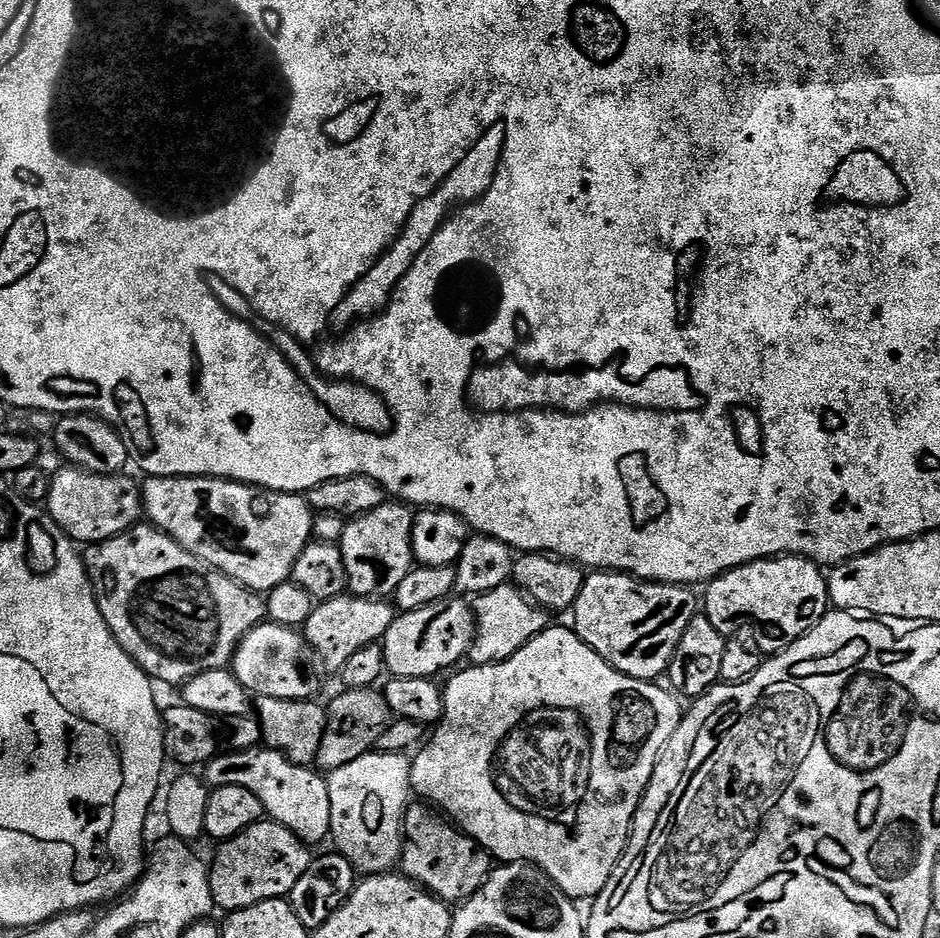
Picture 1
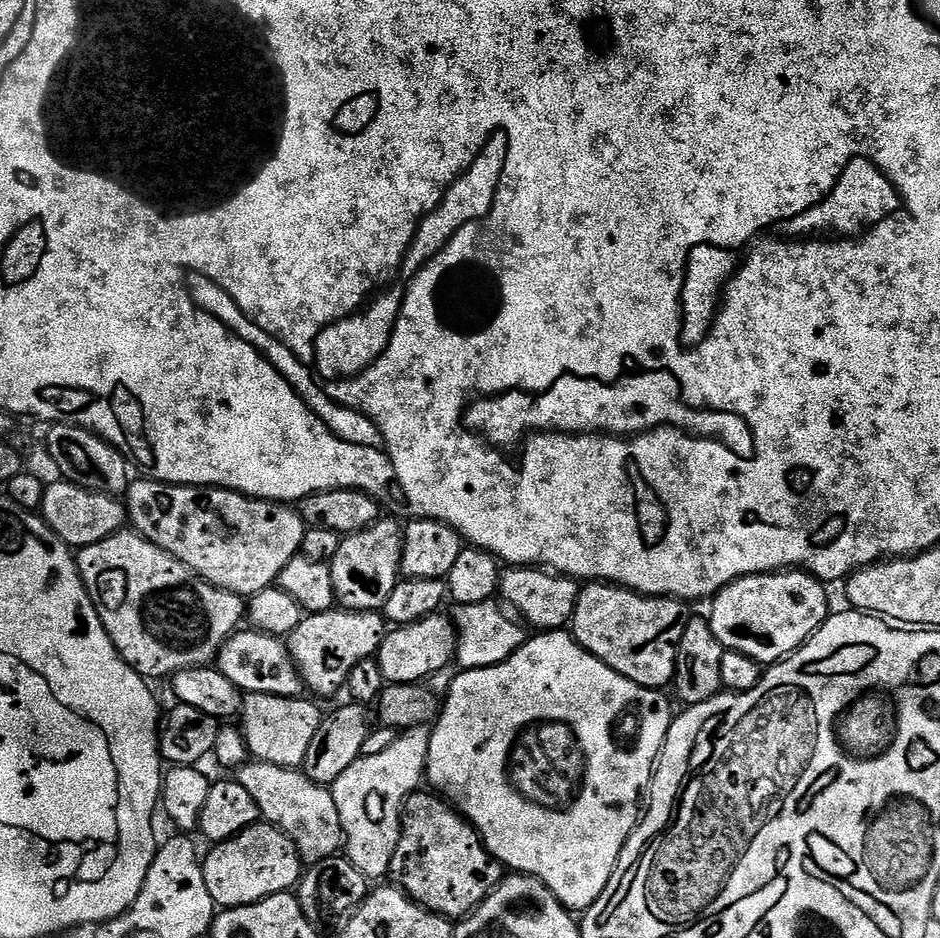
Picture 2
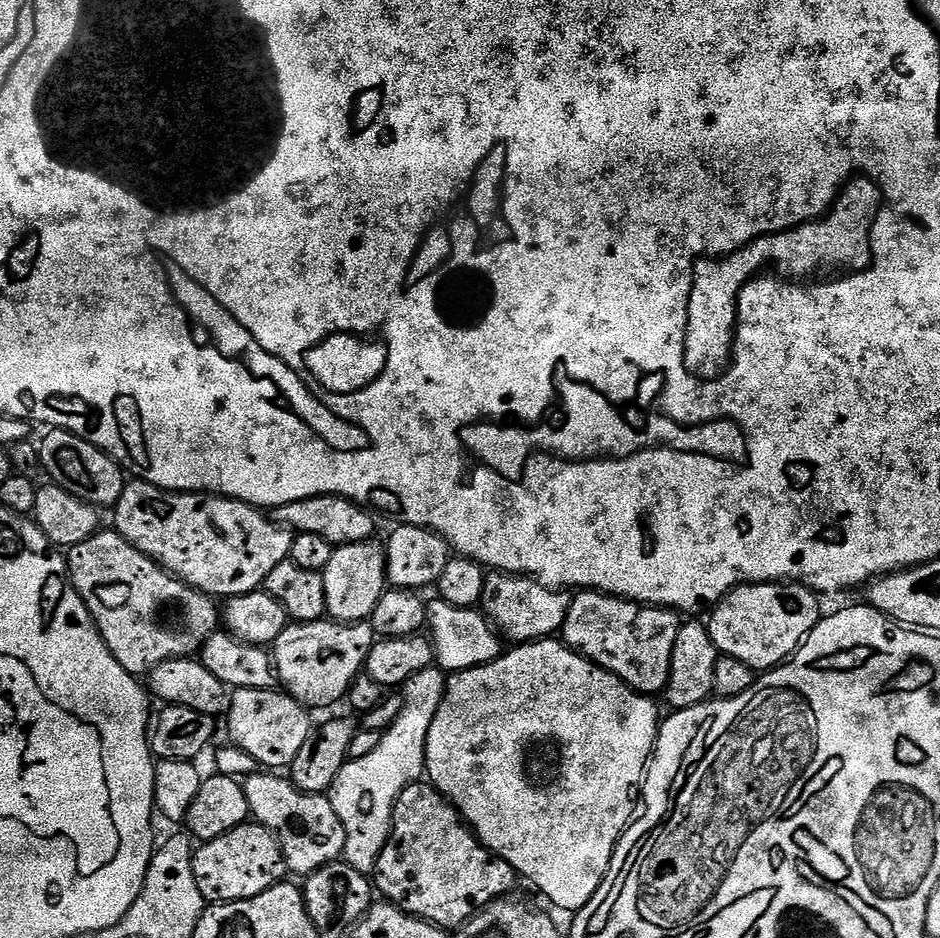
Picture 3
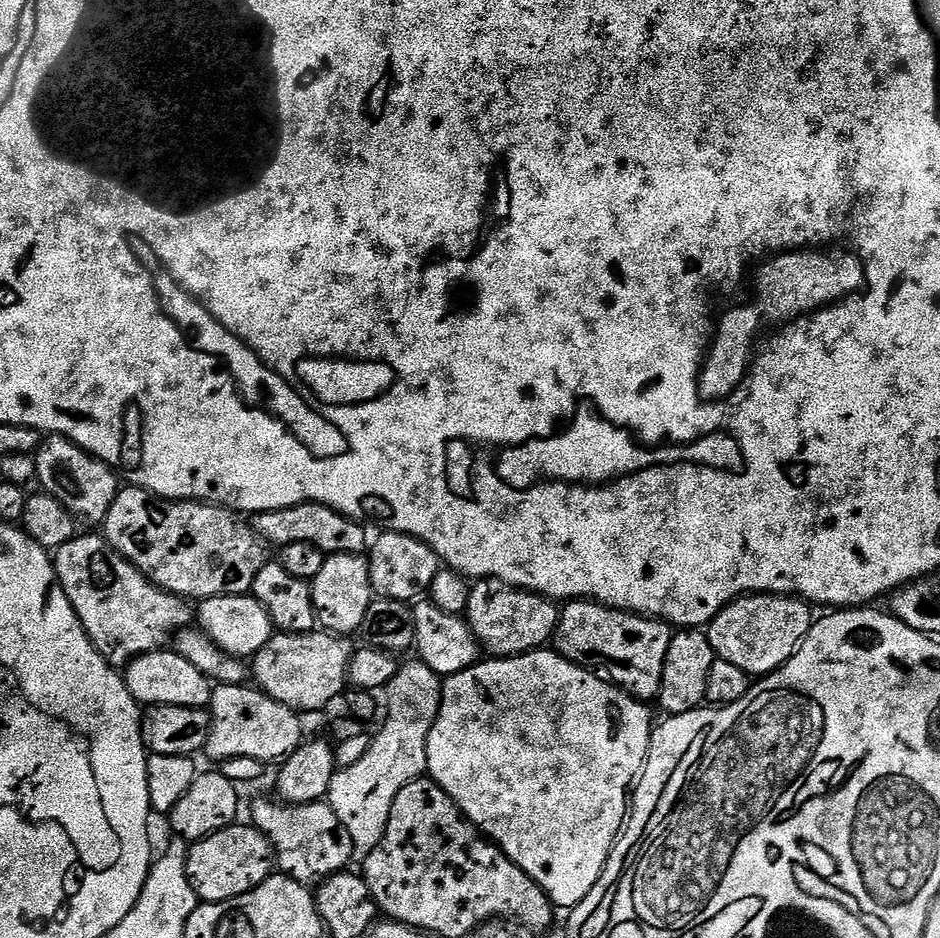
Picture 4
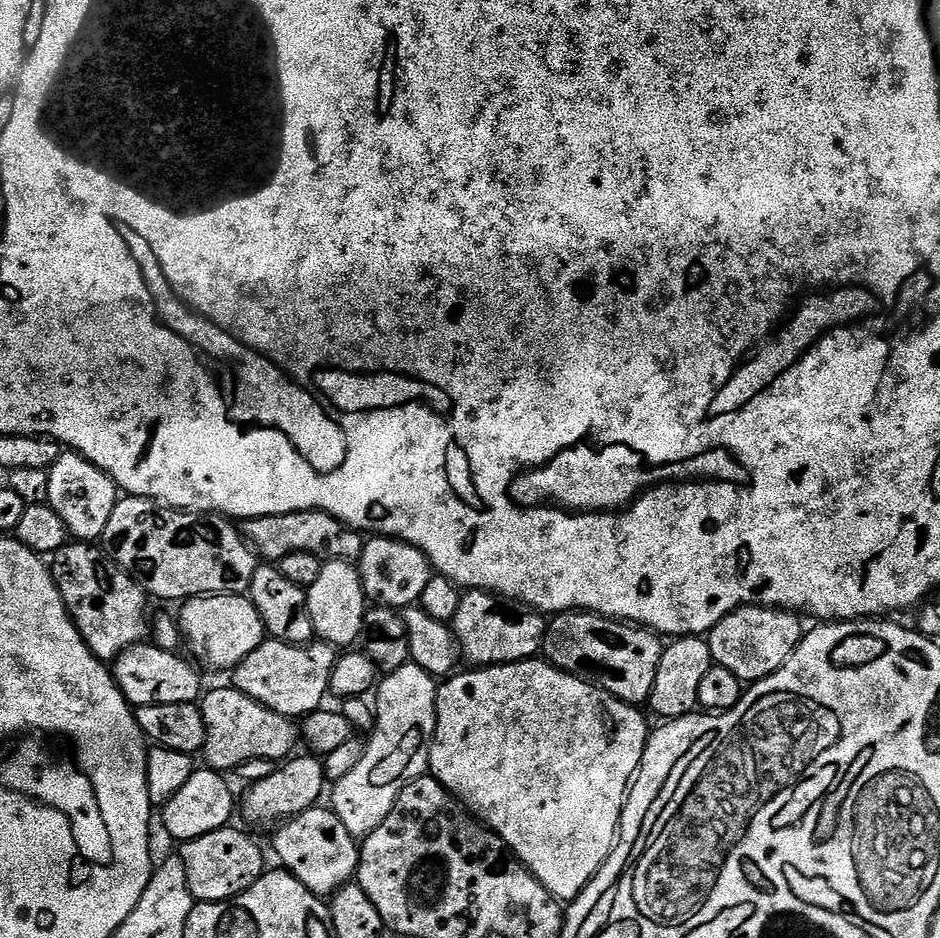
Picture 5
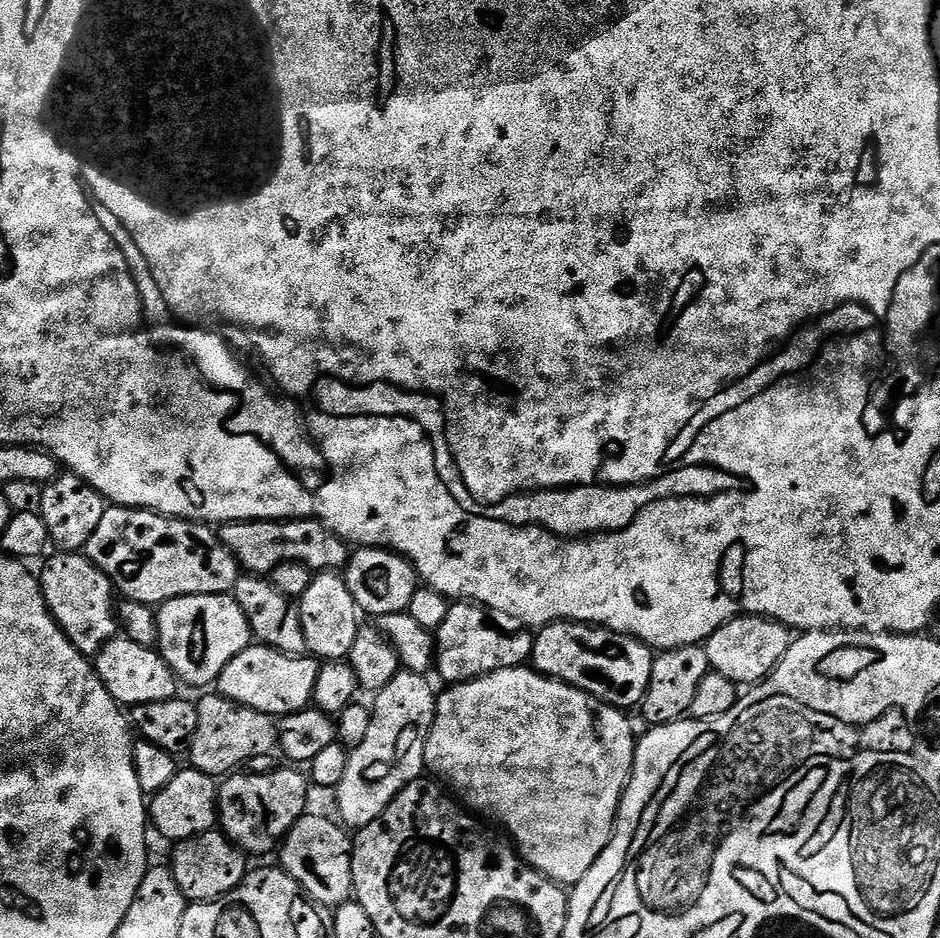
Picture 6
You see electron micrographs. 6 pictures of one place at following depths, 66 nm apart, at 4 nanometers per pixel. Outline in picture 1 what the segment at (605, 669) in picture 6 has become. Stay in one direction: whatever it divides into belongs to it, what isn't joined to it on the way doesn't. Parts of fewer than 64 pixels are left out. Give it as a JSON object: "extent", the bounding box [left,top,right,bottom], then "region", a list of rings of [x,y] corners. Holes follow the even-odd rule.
{"extent":[570,570,698,682],"region":[[[592,570],[585,575],[582,594],[570,609],[571,623],[583,644],[593,648],[611,668],[635,680],[656,682],[667,673],[686,626],[698,615],[698,596],[692,592],[695,591],[683,584],[655,584],[653,580],[637,580],[627,572]]]}

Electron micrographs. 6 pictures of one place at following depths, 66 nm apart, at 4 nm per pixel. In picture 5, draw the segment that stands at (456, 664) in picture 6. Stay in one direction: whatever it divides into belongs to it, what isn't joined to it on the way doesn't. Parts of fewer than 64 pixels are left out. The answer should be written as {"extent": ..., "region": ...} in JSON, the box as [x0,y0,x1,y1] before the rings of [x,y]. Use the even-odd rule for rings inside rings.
{"extent":[450,590,548,668],"region":[[[468,590],[460,597],[458,614],[451,620],[450,627],[456,638],[459,655],[463,659],[465,656],[476,668],[490,668],[539,657],[548,620],[535,610],[517,610],[501,602],[493,593]]]}

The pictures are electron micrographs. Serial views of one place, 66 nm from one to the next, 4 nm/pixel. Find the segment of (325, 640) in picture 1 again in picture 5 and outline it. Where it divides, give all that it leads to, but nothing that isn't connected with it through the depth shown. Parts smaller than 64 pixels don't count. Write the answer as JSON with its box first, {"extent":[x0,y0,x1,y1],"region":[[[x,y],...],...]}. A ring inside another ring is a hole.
{"extent":[231,639,338,718],"region":[[[265,639],[231,673],[231,683],[239,692],[254,698],[262,706],[289,718],[303,718],[321,711],[324,695],[332,686],[332,671],[338,659],[333,645],[323,642],[287,644],[281,640]]]}

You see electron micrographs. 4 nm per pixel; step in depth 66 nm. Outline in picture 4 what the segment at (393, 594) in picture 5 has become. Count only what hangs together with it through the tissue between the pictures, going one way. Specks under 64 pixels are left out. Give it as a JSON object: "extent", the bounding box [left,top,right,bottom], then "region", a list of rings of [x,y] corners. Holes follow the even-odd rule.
{"extent":[250,504,442,602],"region":[[[295,504],[276,512],[258,512],[251,517],[250,523],[252,531],[269,545],[309,543],[328,556],[359,556],[368,544],[368,536],[364,533],[365,525],[361,521],[350,520],[325,504]],[[387,530],[379,534],[381,536],[372,544],[372,553],[366,556],[373,593],[381,600],[415,602],[421,599],[442,570],[438,554],[413,536]]]}

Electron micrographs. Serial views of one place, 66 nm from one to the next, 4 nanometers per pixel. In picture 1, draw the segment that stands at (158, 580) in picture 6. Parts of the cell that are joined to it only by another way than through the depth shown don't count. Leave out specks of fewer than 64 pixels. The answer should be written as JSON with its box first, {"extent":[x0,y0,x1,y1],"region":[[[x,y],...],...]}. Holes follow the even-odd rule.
{"extent":[142,476,313,594],"region":[[[148,476],[142,484],[143,515],[153,528],[160,529],[178,546],[190,550],[211,568],[238,581],[257,594],[267,594],[280,584],[289,583],[294,562],[313,539],[312,507],[303,495],[255,488],[238,480],[218,480],[211,476]]]}

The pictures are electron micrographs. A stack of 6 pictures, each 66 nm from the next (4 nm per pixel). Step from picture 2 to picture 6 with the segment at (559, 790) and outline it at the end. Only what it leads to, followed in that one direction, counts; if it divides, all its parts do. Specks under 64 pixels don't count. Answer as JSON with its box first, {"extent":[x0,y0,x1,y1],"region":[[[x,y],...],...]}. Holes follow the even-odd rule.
{"extent":[424,666,638,886],"region":[[[528,666],[511,668],[495,676],[472,680],[469,684],[457,685],[444,691],[446,692],[439,693],[436,701],[436,720],[424,744],[424,763],[427,771],[443,781],[469,809],[477,813],[485,812],[486,815],[493,816],[498,823],[505,824],[509,832],[507,835],[514,841],[515,847],[527,864],[561,886],[575,886],[590,870],[590,866],[594,866],[594,862],[610,842],[616,826],[616,813],[620,810],[620,799],[623,798],[624,790],[628,786],[628,777],[632,775],[632,759],[636,757],[638,736],[637,733],[632,733],[632,724],[624,717],[627,715],[612,704],[605,704],[604,701],[574,686],[563,684],[560,680],[541,676]]]}

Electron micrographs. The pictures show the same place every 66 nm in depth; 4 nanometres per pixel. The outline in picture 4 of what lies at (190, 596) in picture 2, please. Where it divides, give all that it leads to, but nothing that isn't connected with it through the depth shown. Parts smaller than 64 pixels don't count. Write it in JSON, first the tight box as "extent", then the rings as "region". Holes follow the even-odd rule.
{"extent":[54,535,194,658],"region":[[[77,535],[76,539],[55,549],[54,563],[59,587],[70,598],[89,636],[101,645],[113,644],[121,648],[128,658],[167,649],[173,637],[193,623],[194,608],[185,597],[165,592],[152,583],[103,535]]]}

